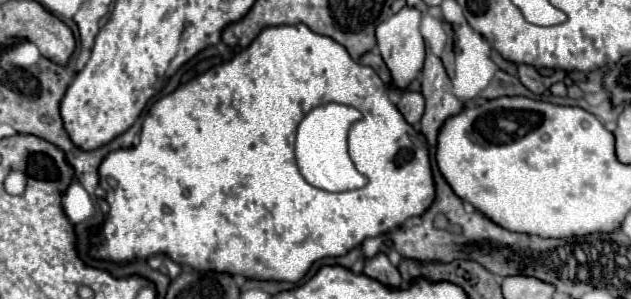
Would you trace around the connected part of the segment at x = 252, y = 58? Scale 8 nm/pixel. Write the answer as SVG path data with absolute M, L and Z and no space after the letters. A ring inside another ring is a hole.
M304 24L264 28L256 36L256 40L246 50L236 54L232 60L206 70L204 74L196 76L194 80L178 86L172 94L156 100L144 116L142 130L140 130L140 144L132 146L132 148L120 148L120 150L110 152L98 168L98 176L100 176L100 186L106 190L104 200L108 202L110 212L106 214L98 232L90 236L90 252L88 252L90 258L126 264L132 260L148 260L152 256L164 254L170 260L174 260L176 264L190 266L194 270L216 270L222 274L232 274L232 276L240 274L244 278L276 280L276 282L284 282L284 280L298 282L316 260L326 258L326 256L348 254L352 248L360 246L366 238L386 234L394 226L404 224L408 218L420 216L434 200L434 180L432 180L430 158L428 158L428 148L426 148L424 136L422 134L416 136L416 130L404 120L404 116L392 104L392 100L388 96L388 88L384 86L384 82L378 78L378 74L370 66L362 66L362 64L354 62L344 46L340 46L338 42L334 42L328 36L320 36L320 34L312 32ZM328 102L354 106L364 116L364 142L356 142L356 150L348 152L350 158L356 160L356 168L368 178L368 184L360 190L348 190L348 192L338 192L338 194L318 190L302 178L302 174L296 166L296 158L294 158L296 128L312 108L328 104Z

